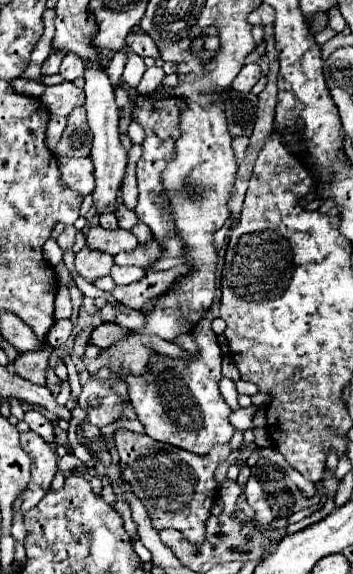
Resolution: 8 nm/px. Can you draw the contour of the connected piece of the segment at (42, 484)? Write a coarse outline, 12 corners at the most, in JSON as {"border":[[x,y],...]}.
{"border":[[35,432],[21,434],[31,456],[23,498],[43,498],[57,472],[55,450]]}

